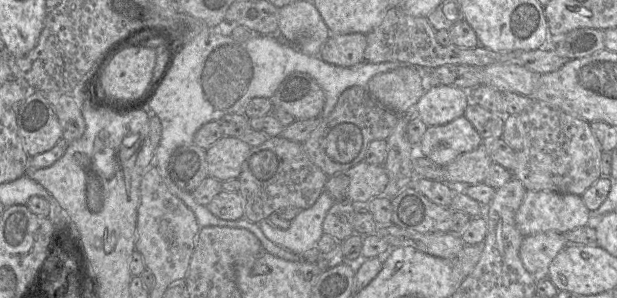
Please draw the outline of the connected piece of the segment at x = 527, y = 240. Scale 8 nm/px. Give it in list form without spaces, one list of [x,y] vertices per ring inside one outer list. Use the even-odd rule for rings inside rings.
[[[547,231],[524,237],[520,259],[527,272],[538,282],[548,277],[549,266],[568,242],[565,234]]]

